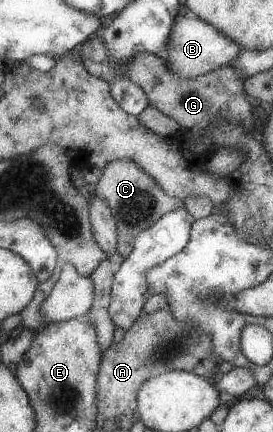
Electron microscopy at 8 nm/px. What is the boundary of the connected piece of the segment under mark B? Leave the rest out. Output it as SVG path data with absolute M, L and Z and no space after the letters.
M183 16L176 20L168 37L168 48L163 49L163 53L159 56L165 61L165 65L169 65L173 73L177 73L180 77L193 78L230 65L231 61L236 60L243 52L244 48L237 45L237 41L221 33L213 25L198 18L189 19Z

